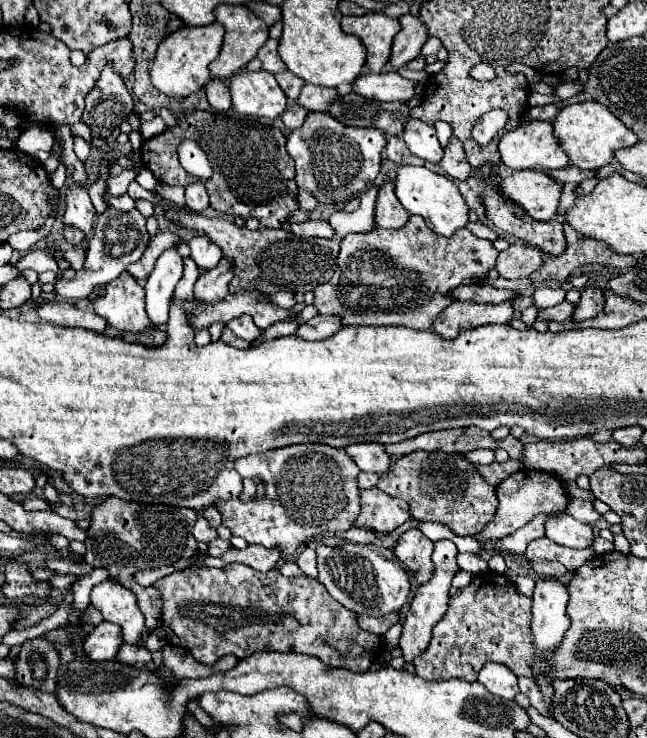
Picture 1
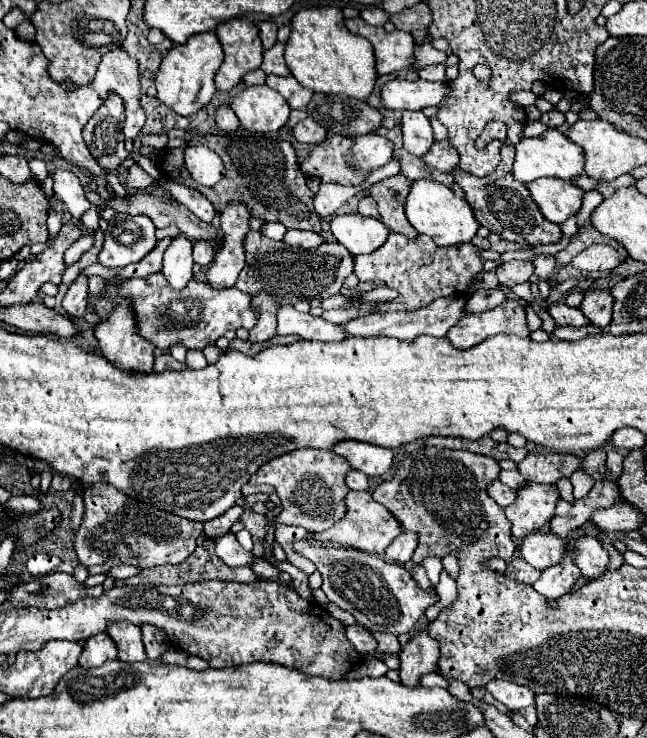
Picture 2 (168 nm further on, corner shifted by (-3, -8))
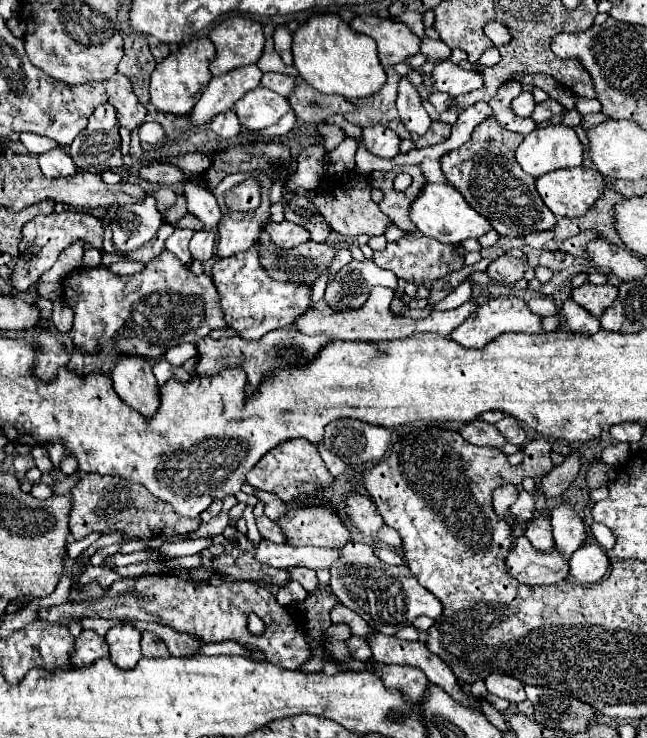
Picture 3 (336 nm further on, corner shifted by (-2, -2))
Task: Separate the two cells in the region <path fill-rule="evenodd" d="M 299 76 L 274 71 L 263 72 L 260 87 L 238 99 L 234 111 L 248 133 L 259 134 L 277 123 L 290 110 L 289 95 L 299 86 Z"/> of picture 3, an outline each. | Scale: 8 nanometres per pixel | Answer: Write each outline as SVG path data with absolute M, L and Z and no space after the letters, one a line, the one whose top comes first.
M268 71L263 72L260 86L267 87L267 89L272 89L275 93L279 93L279 95L289 98L289 95L294 93L296 87L299 86L299 82L299 76Z
M256 87L245 93L234 105L234 111L248 133L259 134L277 123L291 110L288 98L267 87Z

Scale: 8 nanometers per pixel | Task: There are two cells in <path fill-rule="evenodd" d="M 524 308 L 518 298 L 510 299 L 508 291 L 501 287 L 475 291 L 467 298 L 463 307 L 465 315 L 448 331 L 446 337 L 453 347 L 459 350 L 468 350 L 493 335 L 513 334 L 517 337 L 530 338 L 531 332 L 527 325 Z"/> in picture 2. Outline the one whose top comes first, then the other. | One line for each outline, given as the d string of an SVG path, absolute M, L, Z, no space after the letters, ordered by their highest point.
M501 287L475 291L474 294L467 298L463 307L463 313L466 315L482 313L492 310L498 305L504 304L508 298L508 291Z
M507 298L504 304L492 310L471 315L464 315L446 334L453 347L468 350L499 334L513 334L517 337L530 338L525 307L518 298Z

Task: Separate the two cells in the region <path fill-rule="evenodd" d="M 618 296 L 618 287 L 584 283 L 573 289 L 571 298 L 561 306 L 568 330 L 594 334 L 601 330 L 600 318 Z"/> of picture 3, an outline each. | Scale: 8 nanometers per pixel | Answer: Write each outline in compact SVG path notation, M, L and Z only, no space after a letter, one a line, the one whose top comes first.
M589 282L571 292L571 298L575 303L589 311L593 317L598 318L601 318L601 315L613 304L617 296L618 287L609 284L595 285Z
M573 298L565 300L561 306L561 313L565 317L568 330L578 333L594 334L601 330L600 318L593 317L589 311L583 309Z

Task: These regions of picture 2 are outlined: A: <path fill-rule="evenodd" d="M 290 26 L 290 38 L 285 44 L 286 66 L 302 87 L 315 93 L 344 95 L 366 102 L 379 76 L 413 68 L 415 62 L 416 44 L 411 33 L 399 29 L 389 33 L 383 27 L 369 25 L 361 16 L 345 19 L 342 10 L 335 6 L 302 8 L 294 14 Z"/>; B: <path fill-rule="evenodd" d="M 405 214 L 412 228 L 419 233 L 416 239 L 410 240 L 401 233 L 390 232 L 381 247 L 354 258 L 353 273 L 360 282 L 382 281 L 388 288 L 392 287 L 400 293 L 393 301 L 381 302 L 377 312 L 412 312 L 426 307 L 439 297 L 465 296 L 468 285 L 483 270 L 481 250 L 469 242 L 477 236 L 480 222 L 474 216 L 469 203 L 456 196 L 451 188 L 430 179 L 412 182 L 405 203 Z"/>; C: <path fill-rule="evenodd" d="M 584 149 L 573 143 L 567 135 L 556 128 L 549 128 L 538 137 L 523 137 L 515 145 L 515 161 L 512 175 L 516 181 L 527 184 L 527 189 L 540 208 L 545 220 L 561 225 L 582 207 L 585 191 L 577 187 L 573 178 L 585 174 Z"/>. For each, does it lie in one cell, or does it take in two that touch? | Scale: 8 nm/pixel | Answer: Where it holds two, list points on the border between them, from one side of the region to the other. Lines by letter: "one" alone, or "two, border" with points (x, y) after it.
A: two, border (345, 19), (345, 26), (351, 32), (363, 36), (371, 45), (375, 71), (379, 75)
B: two, border (419, 234), (426, 235), (436, 245), (441, 246), (469, 242)
C: two, border (572, 180), (557, 177), (541, 177), (526, 183)

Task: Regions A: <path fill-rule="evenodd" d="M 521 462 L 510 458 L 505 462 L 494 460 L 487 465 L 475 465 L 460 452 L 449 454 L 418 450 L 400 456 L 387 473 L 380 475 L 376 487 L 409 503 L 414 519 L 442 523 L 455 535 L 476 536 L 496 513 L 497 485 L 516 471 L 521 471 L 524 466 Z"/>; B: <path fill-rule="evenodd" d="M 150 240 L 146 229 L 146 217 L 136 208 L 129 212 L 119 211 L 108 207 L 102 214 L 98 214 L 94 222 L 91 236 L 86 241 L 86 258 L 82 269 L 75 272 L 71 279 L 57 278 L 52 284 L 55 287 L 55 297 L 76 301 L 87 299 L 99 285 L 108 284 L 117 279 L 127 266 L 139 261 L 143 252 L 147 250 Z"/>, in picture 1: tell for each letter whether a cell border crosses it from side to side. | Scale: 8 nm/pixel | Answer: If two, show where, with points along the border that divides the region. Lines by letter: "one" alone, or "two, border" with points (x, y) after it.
A: two, border (475, 465), (476, 471), (495, 488)
B: one

